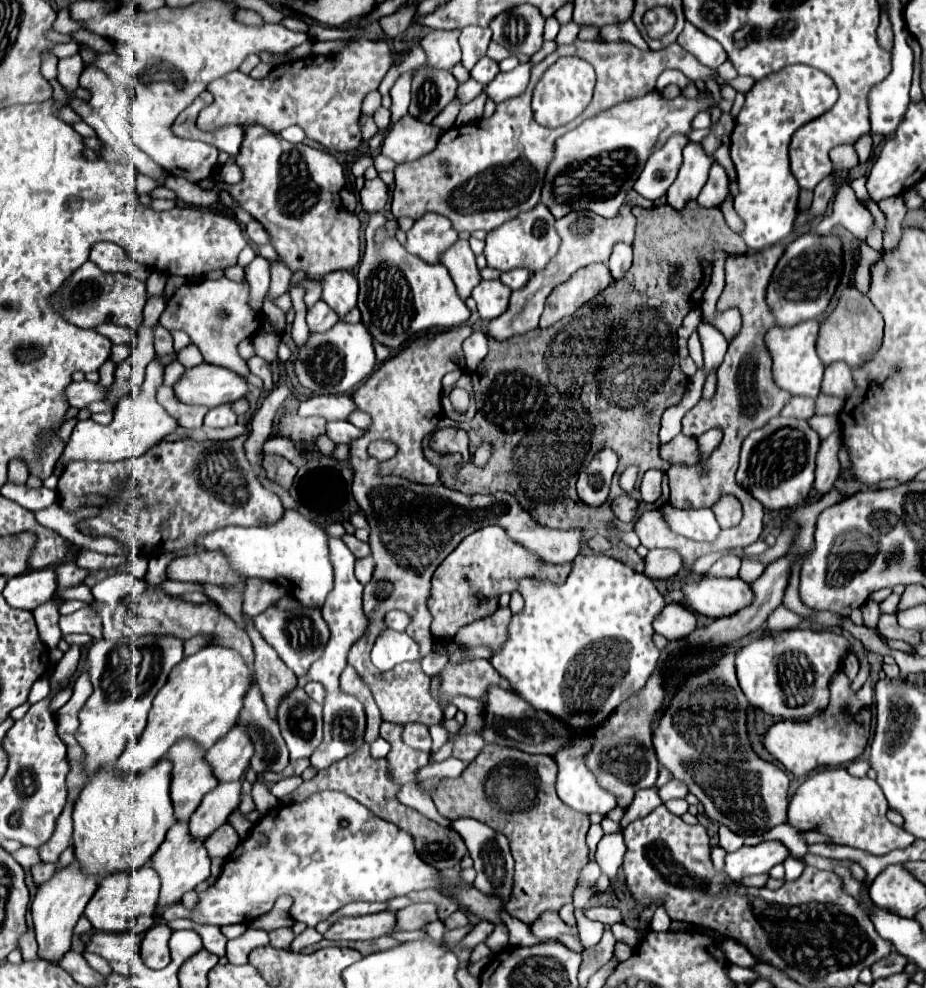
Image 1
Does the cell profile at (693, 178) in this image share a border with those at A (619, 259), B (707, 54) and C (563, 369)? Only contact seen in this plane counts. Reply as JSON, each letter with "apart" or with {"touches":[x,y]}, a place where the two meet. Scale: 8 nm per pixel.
{"A":"apart","B":"apart","C":{"touches":[682,208]}}

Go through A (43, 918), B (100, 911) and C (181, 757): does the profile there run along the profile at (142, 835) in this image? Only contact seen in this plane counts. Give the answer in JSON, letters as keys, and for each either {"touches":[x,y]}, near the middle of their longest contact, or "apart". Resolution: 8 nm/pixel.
{"A":{"touches":[83,872]},"B":{"touches":[124,872]},"C":{"touches":[169,789]}}

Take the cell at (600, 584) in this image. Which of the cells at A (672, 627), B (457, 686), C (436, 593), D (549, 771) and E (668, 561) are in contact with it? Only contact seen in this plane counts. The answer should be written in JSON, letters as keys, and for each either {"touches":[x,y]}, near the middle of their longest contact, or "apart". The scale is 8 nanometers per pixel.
{"A":{"touches":[656,618]},"B":{"touches":[502,675]},"C":{"touches":[546,581]},"D":{"touches":[559,795]},"E":{"touches":[647,577]}}

